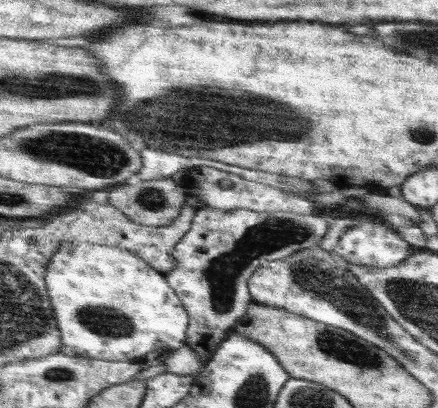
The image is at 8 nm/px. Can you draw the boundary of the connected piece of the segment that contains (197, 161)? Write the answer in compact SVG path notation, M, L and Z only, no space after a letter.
M146 148L140 151L143 158L143 168L136 174L140 179L158 180L158 178L171 178L172 175L185 169L202 166L202 157L183 157L170 151L161 151Z

